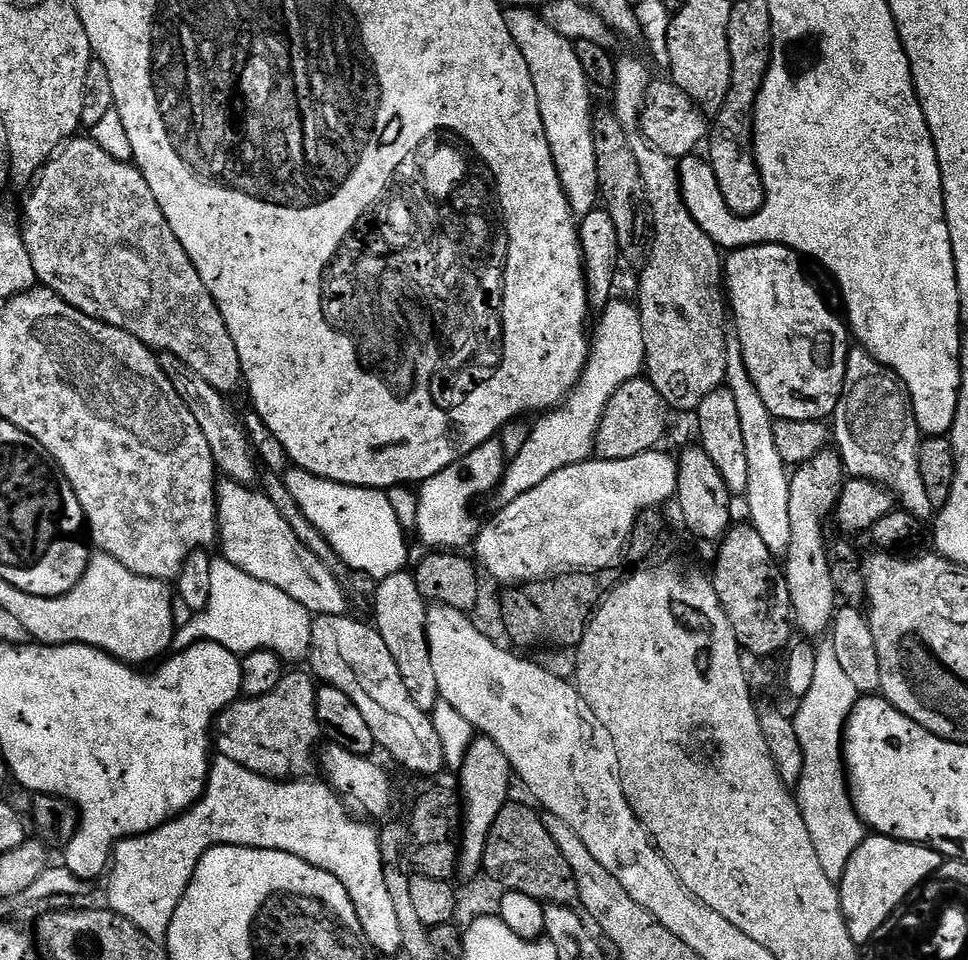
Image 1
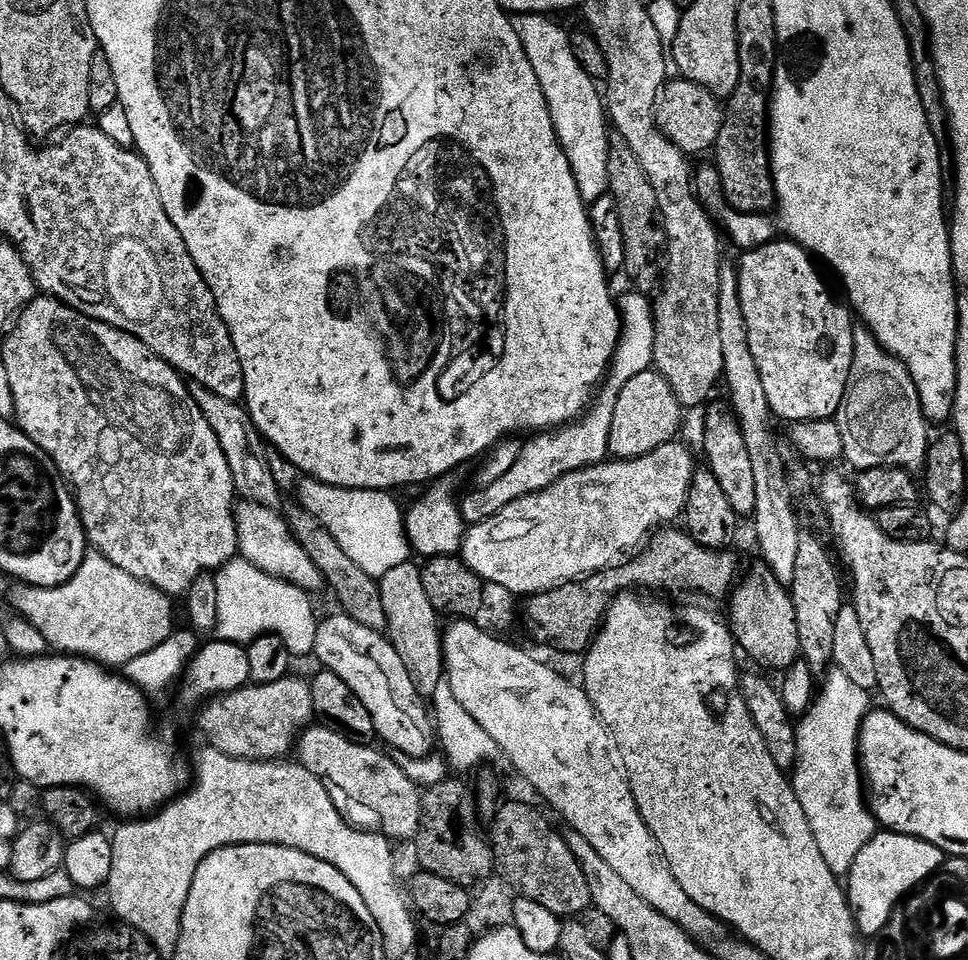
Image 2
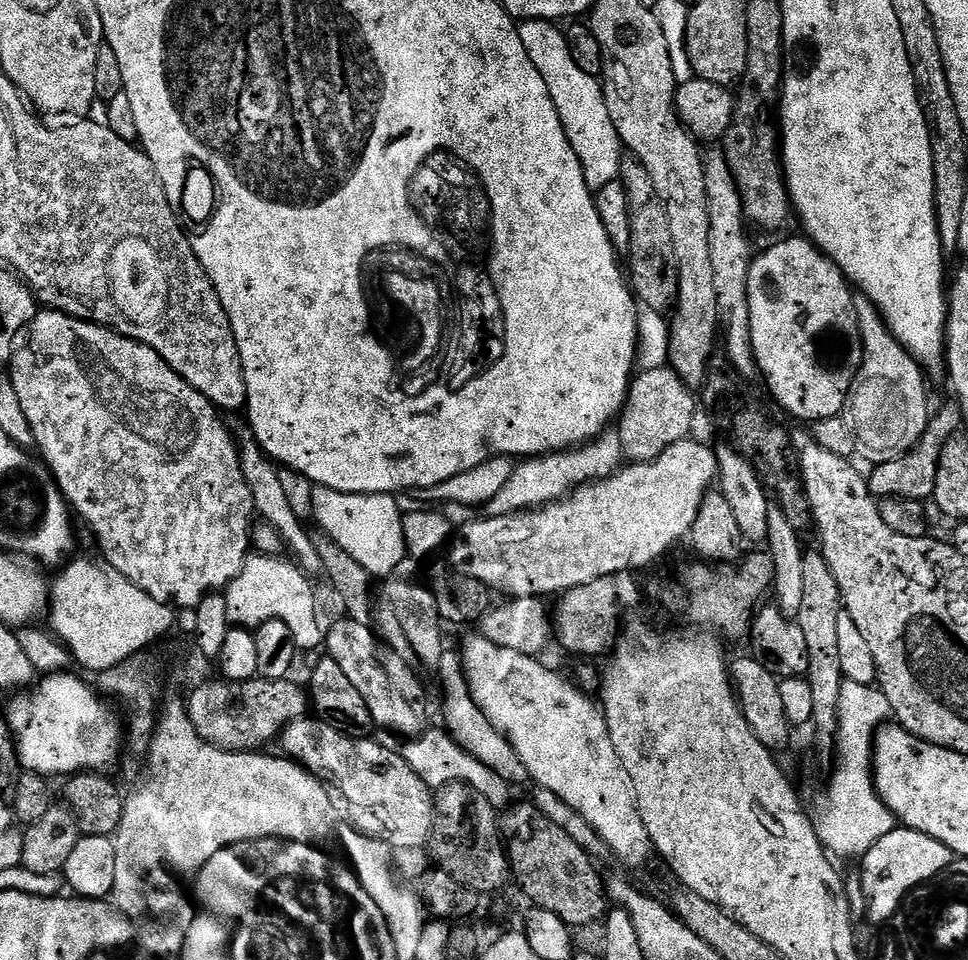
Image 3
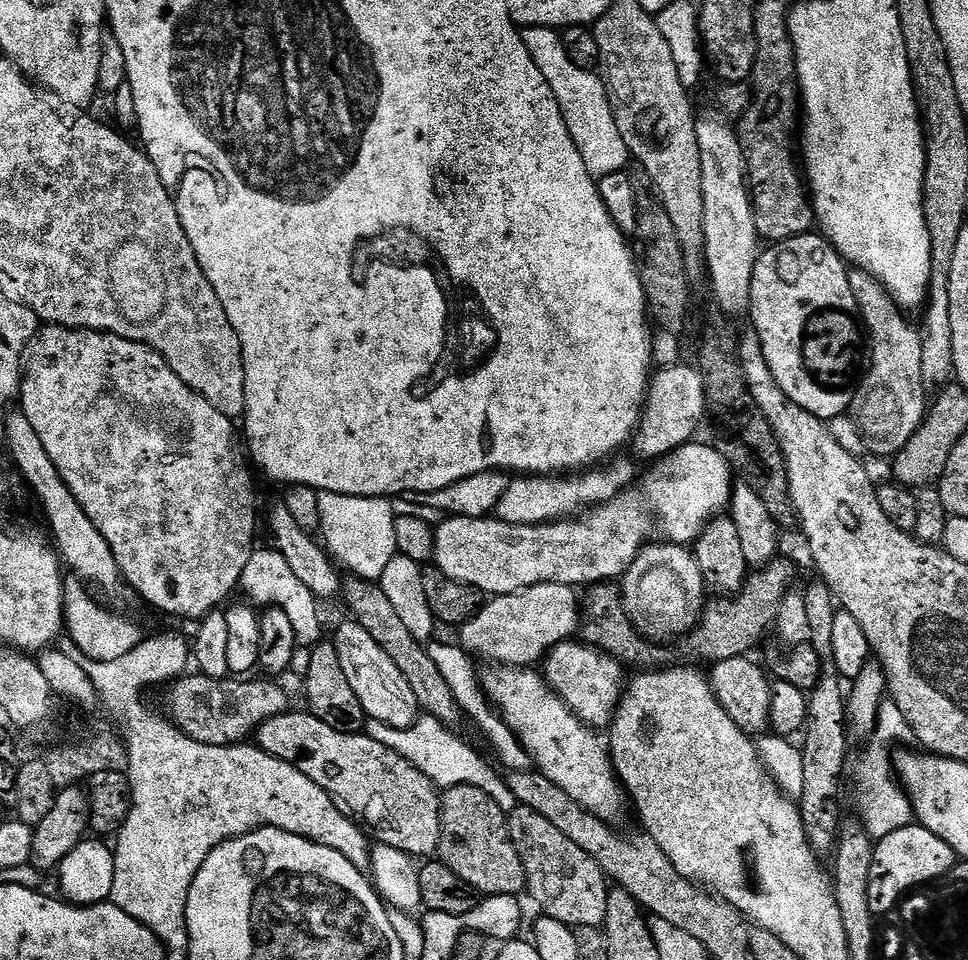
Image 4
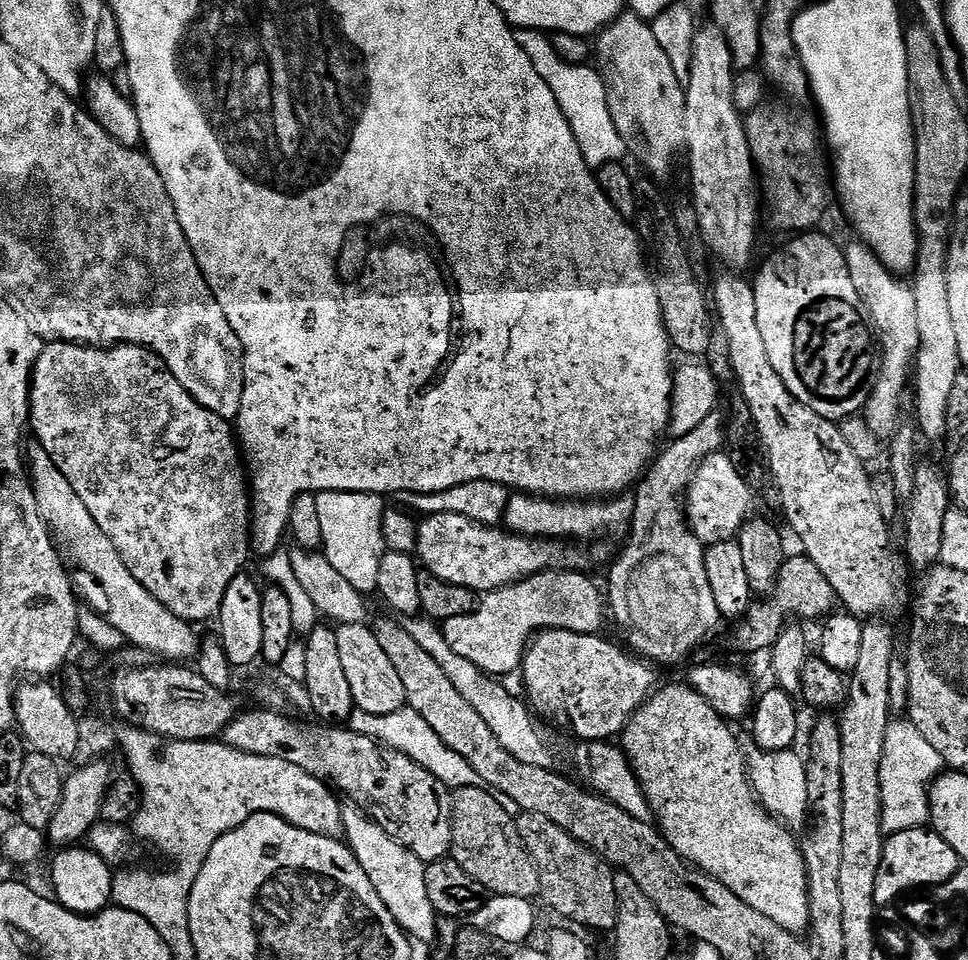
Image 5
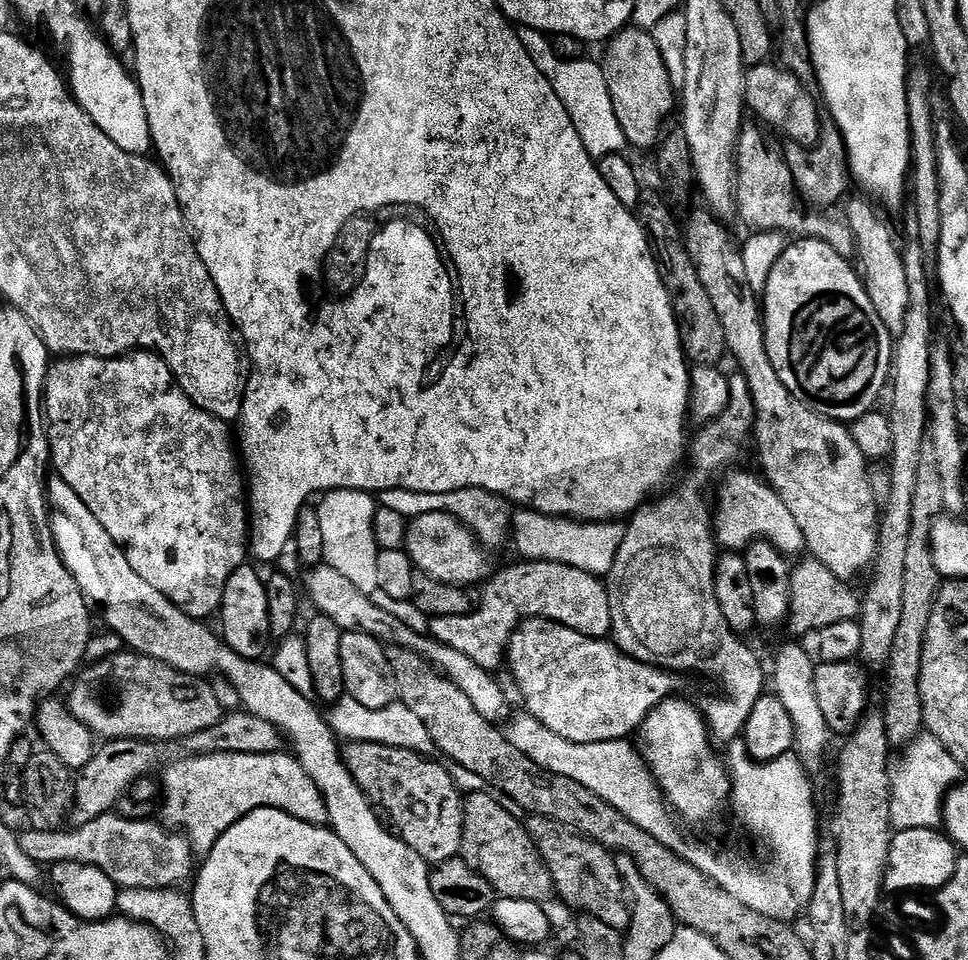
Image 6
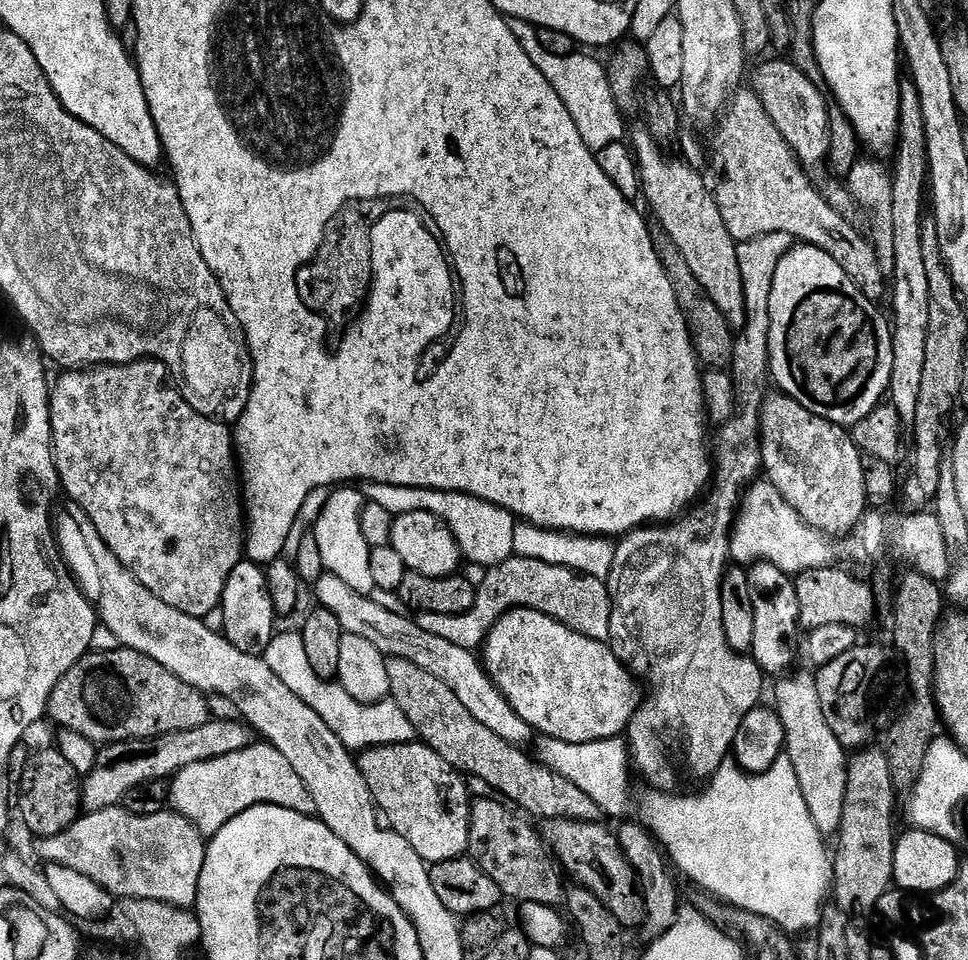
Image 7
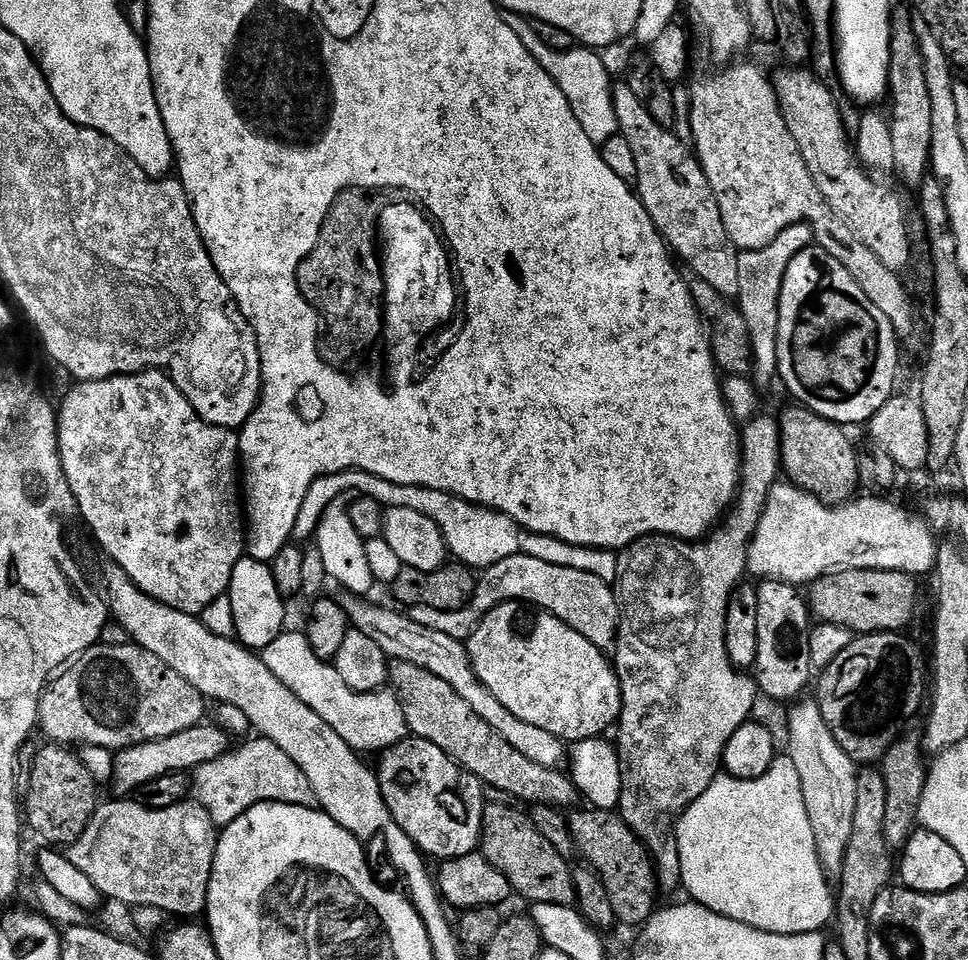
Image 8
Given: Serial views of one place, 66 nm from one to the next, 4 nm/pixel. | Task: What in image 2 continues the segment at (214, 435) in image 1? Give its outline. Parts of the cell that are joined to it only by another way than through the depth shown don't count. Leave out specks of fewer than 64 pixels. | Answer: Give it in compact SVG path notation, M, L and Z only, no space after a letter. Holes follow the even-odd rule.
M191 383L189 388L194 402L197 402L198 408L210 422L214 434L218 435L218 442L226 454L226 462L230 462L230 474L234 474L237 493L247 503L279 509L282 493L278 482L274 482L274 474L270 474L269 449L247 409L237 401L219 397L200 383Z

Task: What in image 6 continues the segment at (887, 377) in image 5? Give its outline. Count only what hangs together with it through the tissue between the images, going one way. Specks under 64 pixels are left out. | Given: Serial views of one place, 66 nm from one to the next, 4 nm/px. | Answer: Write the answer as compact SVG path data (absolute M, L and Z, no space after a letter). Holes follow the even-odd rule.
M864 200L847 201L848 216L846 223L848 229L856 239L856 256L858 271L864 281L864 289L874 302L874 310L878 310L878 318L887 326L889 332L898 334L906 322L906 310L908 309L908 287L906 286L906 270L904 269L904 257L901 249L896 249L896 242L892 238L892 232L886 221L880 217L881 209L872 206L873 201Z

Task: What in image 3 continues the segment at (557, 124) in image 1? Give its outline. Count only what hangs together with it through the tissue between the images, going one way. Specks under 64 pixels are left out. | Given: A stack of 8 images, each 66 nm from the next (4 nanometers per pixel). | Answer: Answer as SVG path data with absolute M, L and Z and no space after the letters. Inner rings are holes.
M550 20L523 21L519 25L522 46L526 46L530 62L534 62L538 74L542 74L546 82L546 90L550 90L550 98L558 110L558 118L562 118L566 138L582 164L586 186L595 190L606 186L606 182L614 182L620 175L620 135L618 130L614 130L614 122L610 122L610 110L606 110L601 81L586 74L586 70L578 70L578 62L570 58L567 35L556 28L559 27Z

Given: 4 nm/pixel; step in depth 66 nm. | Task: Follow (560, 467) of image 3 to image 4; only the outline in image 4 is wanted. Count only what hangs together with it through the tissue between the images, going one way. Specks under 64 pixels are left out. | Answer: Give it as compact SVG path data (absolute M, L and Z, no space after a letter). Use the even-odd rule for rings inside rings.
M613 459L611 463L599 470L588 470L583 474L569 475L567 478L560 474L554 476L517 475L509 479L506 494L502 494L502 498L498 501L494 513L495 519L514 526L551 524L553 521L562 521L571 517L573 514L583 513L593 506L602 505L617 495L621 486L631 485L635 481L632 480L636 476L635 466L628 460L620 459Z

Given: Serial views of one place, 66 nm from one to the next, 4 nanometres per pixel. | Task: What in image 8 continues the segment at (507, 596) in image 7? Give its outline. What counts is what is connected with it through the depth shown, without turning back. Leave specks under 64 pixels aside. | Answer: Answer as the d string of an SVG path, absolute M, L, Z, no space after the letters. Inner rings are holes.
M526 555L511 556L503 562L483 569L479 577L476 593L471 602L464 608L453 612L434 610L431 606L418 606L407 609L406 615L421 626L430 630L438 630L442 634L450 634L450 638L467 641L468 637L480 624L481 618L490 614L494 606L514 600L521 605L533 604L536 610L548 612L554 618L566 622L582 638L590 638L594 646L608 650L616 643L616 631L620 625L620 605L613 585L602 582L602 578L594 578L594 574L586 574L586 570L570 570L570 566L554 566L551 562L542 562L539 558Z

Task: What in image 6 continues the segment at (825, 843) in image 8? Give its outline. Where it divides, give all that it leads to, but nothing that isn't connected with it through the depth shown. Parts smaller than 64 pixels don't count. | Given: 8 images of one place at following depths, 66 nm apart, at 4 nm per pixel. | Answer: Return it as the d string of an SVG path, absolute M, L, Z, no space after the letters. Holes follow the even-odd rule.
M803 643L784 644L776 656L772 668L770 664L770 688L775 696L786 706L790 714L790 722L794 722L796 742L794 751L800 757L805 768L815 770L824 760L828 752L828 743L834 739L834 733L829 728L822 714L822 706L818 706L818 696L814 694L814 674L817 661L803 648Z

